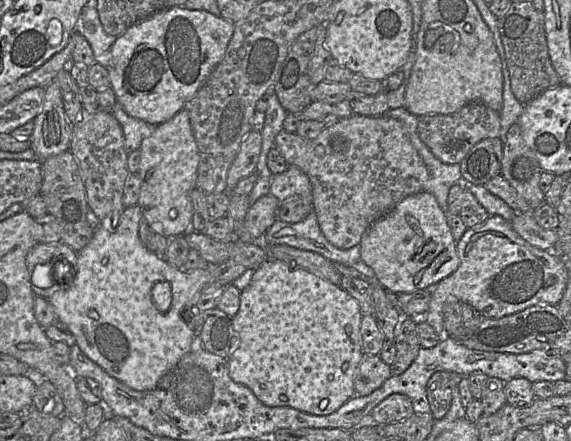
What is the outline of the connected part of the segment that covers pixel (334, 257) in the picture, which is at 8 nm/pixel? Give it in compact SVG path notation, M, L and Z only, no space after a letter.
M313 211L297 223L277 219L265 232L261 242L265 246L283 244L318 253L333 263L356 269L370 283L377 283L374 271L361 259L359 244L349 249L331 244L322 233Z

